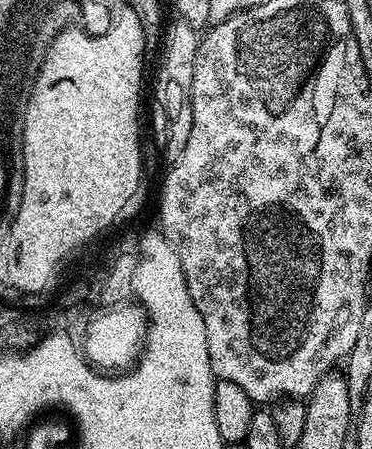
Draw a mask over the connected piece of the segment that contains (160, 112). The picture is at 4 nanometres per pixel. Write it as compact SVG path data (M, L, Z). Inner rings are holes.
M176 17L174 21L167 30L167 47L155 78L155 122L167 126L167 154L171 160L181 156L185 144L189 144L189 128L193 128L193 64L200 40L200 35L183 18Z

